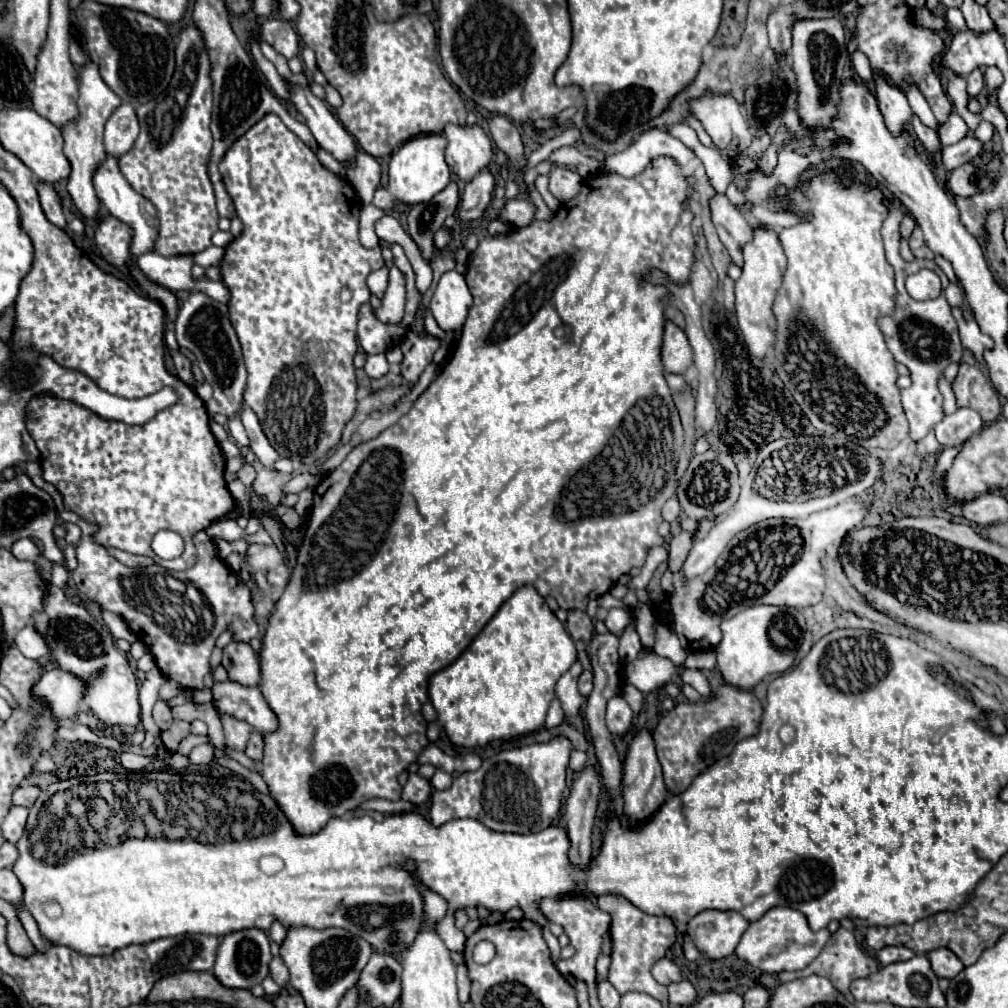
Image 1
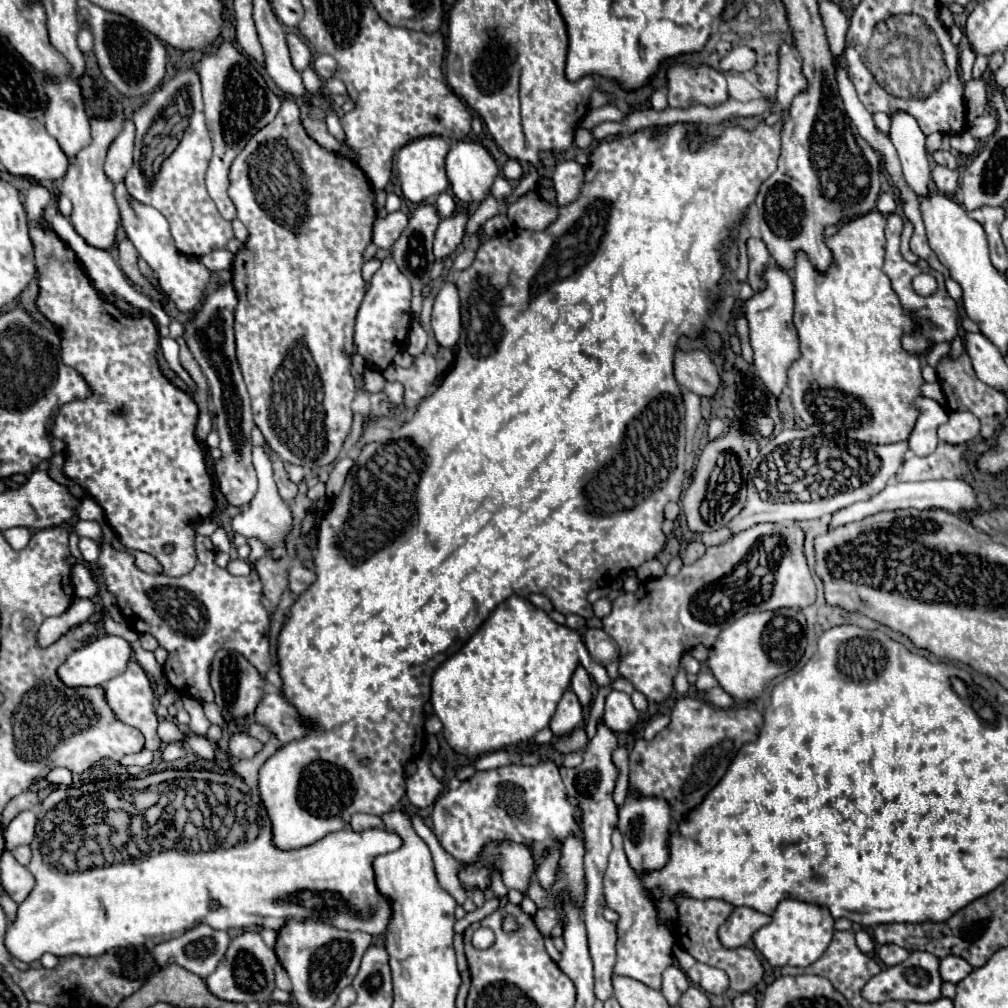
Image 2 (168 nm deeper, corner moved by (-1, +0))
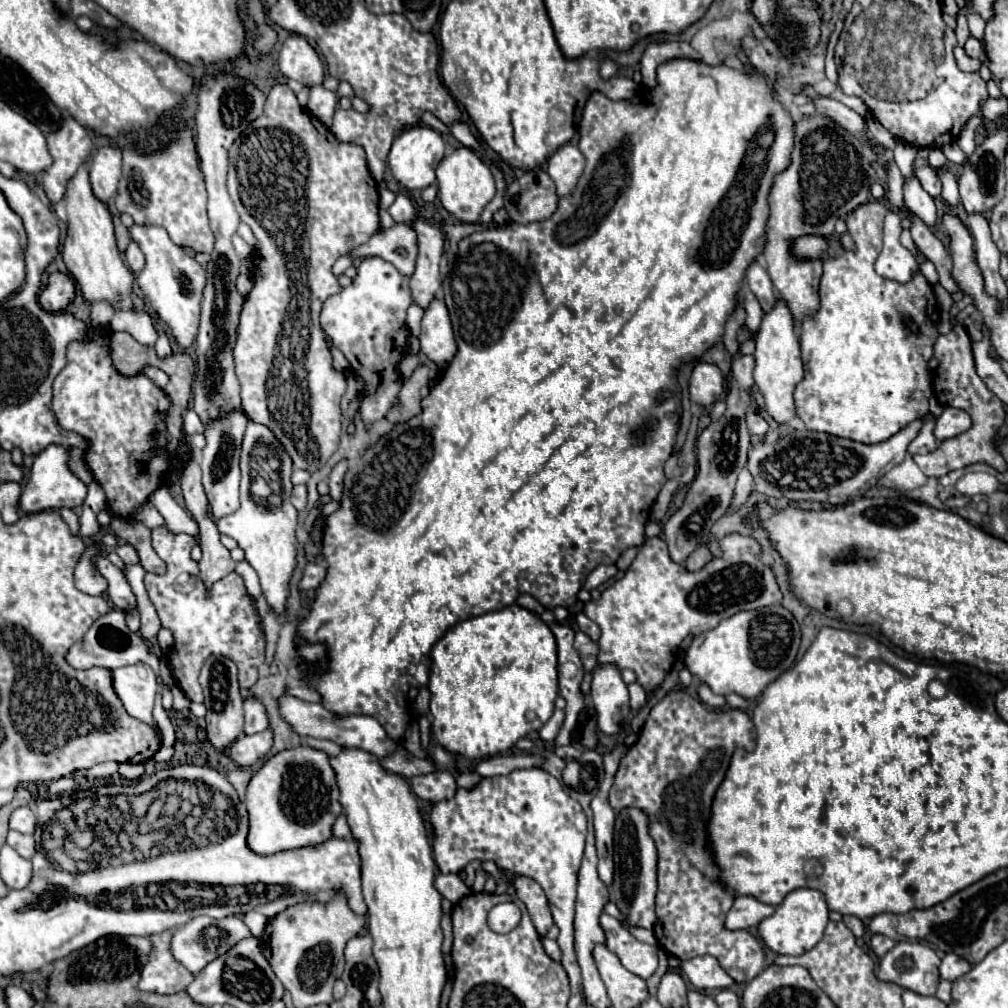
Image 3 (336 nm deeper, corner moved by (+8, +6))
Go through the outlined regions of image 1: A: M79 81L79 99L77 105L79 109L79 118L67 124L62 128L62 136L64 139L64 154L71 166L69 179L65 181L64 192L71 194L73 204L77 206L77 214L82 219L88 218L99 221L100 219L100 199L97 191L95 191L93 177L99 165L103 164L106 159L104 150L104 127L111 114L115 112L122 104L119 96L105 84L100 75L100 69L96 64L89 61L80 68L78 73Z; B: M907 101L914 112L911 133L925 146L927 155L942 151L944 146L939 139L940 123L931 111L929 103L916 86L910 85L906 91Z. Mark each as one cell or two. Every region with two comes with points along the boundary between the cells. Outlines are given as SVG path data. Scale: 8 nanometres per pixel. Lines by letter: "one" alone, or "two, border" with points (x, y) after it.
A: one
B: two, border (914, 116), (924, 125), (937, 131)

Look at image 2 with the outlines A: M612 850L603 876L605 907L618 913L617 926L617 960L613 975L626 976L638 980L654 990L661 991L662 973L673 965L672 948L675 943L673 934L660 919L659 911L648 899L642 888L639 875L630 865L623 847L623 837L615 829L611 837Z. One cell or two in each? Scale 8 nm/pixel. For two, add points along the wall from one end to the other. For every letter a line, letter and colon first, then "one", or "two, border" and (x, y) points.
A: one

